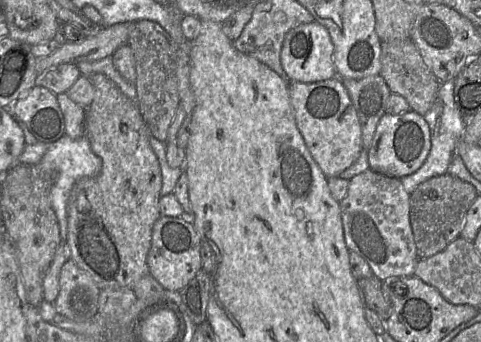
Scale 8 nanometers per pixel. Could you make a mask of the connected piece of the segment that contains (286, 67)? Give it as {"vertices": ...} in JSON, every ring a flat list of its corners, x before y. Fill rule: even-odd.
{"vertices":[[317,21,300,24,288,31,282,44,280,62,288,82,312,83,337,76,331,37,328,30]]}

